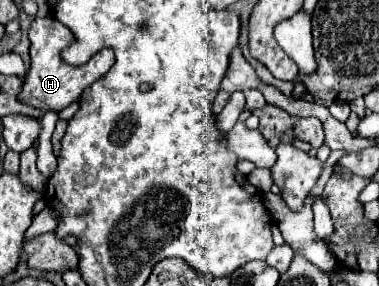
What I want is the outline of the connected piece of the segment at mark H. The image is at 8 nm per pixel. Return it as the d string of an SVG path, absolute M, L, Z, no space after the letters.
M55 16L37 18L29 28L29 40L31 40L31 68L27 72L23 92L19 98L31 106L43 108L43 110L63 110L71 102L79 100L83 90L105 76L109 68L113 66L113 50L103 48L99 50L87 64L83 66L71 66L61 58L63 48L67 48L73 42L73 32L69 32Z

